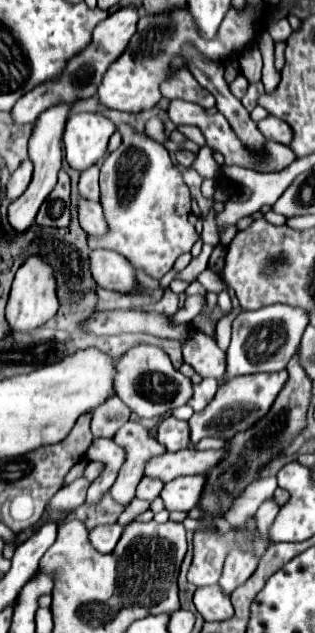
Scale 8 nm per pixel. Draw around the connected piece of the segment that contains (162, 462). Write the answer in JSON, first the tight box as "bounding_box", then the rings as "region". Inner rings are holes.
{"bounding_box":[145,446,227,482],"region":[[[223,446],[221,450],[205,450],[205,452],[195,450],[195,448],[187,448],[179,452],[165,452],[163,456],[151,458],[147,462],[145,476],[171,482],[173,478],[179,478],[179,476],[207,474],[207,470],[211,470],[211,466],[215,466],[215,462],[223,458],[223,450],[227,450],[227,446]]]}

